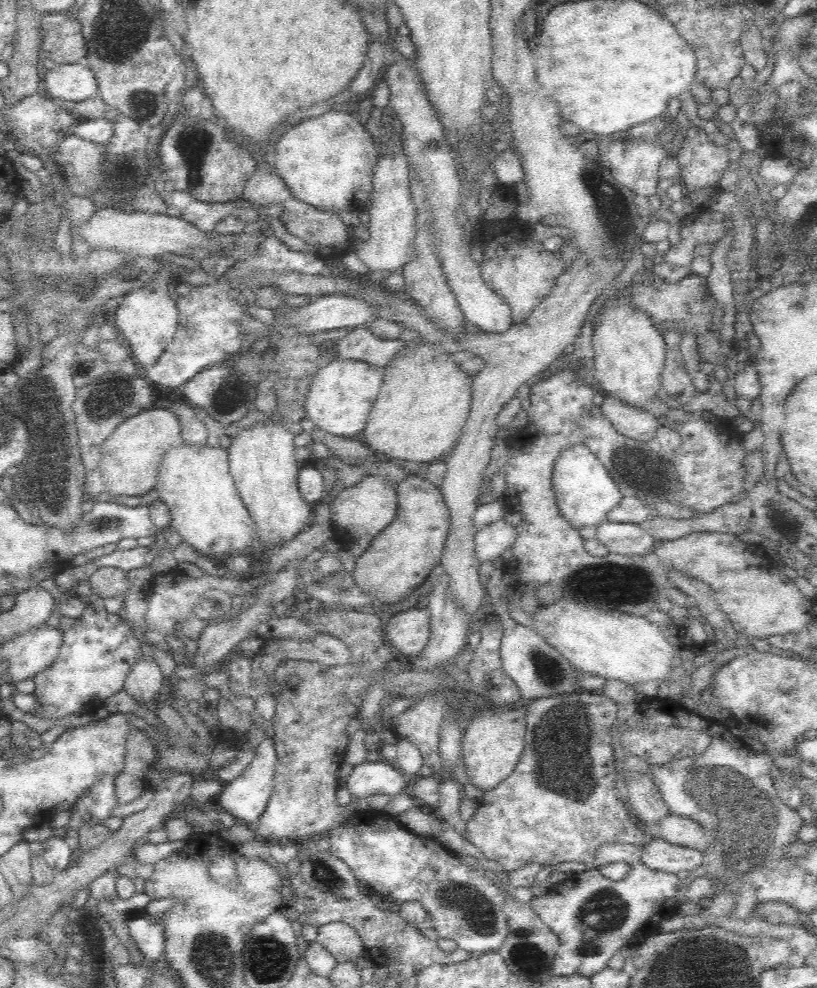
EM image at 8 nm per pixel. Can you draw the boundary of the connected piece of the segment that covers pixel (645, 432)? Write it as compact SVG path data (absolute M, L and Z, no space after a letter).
M605 394L600 406L601 414L620 434L653 445L656 429L660 426L654 415L647 410L634 408L614 395Z

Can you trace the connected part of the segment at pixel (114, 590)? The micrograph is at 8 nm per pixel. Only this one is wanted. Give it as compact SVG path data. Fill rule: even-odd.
M113 567L98 568L89 578L94 597L102 599L121 598L131 587L124 570Z

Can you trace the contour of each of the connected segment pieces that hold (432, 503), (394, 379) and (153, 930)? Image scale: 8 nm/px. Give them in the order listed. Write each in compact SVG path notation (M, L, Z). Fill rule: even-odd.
M410 474L396 484L397 509L394 520L372 540L368 549L356 559L352 579L356 587L374 601L377 606L396 606L400 600L407 598L416 589L427 582L427 577L434 572L442 558L444 544L450 530L449 510L445 505L439 486L427 477Z
M416 340L405 345L384 367L384 382L378 398L372 405L364 430L359 439L387 460L408 460L419 464L442 459L442 454L452 449L465 425L471 407L473 377L454 361L454 355L444 345L434 341Z
M149 916L130 919L129 931L147 963L163 961L165 930L160 920Z

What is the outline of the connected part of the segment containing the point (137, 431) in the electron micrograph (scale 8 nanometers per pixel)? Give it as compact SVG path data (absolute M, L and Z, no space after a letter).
M148 408L123 420L100 447L99 459L105 493L112 498L122 498L142 496L154 489L160 461L180 436L178 417L169 409Z

